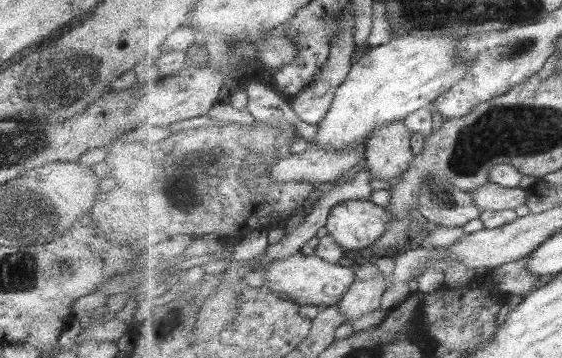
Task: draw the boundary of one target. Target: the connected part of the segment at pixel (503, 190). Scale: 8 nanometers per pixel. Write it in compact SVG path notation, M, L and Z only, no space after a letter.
M491 181L474 190L473 196L475 204L483 213L487 210L517 210L519 206L529 204L528 189L521 187L510 189Z

